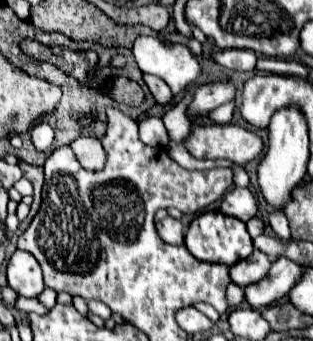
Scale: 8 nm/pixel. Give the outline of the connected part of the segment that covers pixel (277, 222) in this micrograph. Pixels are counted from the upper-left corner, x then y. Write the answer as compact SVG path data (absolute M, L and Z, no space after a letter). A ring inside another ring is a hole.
M275 211L275 213L271 213L271 215L269 215L269 221L271 221L271 227L273 227L275 235L277 235L281 241L289 241L289 239L291 239L287 217L285 217L281 211Z

